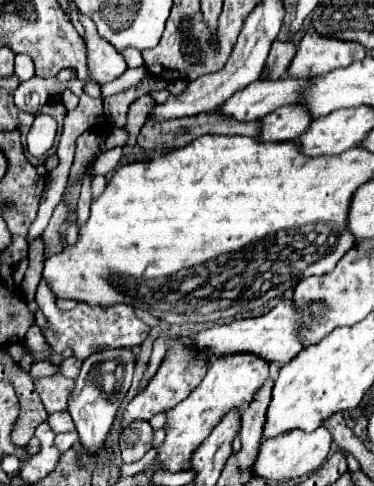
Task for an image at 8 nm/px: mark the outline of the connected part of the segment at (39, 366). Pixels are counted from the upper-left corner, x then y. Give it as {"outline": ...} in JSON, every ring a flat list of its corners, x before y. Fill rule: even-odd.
{"outline":[[35,362,31,366,31,376,33,378,43,378,43,376,53,376,59,372,59,366,57,364,51,364,51,362]]}

